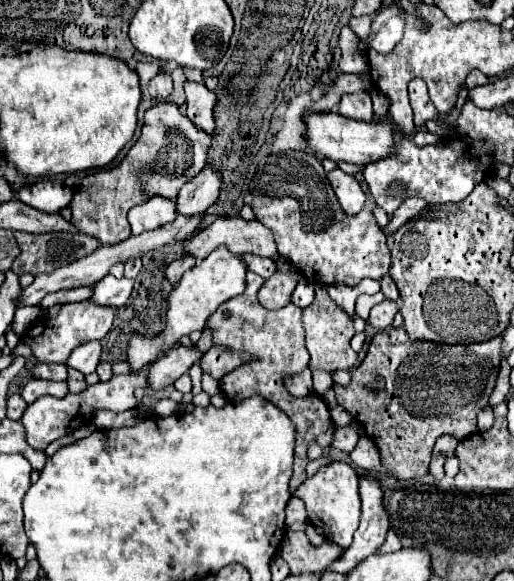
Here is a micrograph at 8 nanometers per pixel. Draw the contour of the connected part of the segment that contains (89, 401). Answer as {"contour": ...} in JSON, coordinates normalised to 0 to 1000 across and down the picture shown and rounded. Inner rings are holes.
{"contour":[[[222,645],[214,656],[206,659],[187,659],[187,663],[171,663],[160,676],[132,676],[128,683],[113,687],[113,683],[78,683],[70,687],[70,694],[58,694],[43,714],[43,731],[51,742],[51,762],[62,773],[89,773],[101,759],[140,749],[148,738],[167,735],[187,707],[210,704],[222,711],[237,711],[249,704],[268,701],[268,690],[261,687],[261,670],[268,666],[284,666],[284,649],[280,645]]]}

